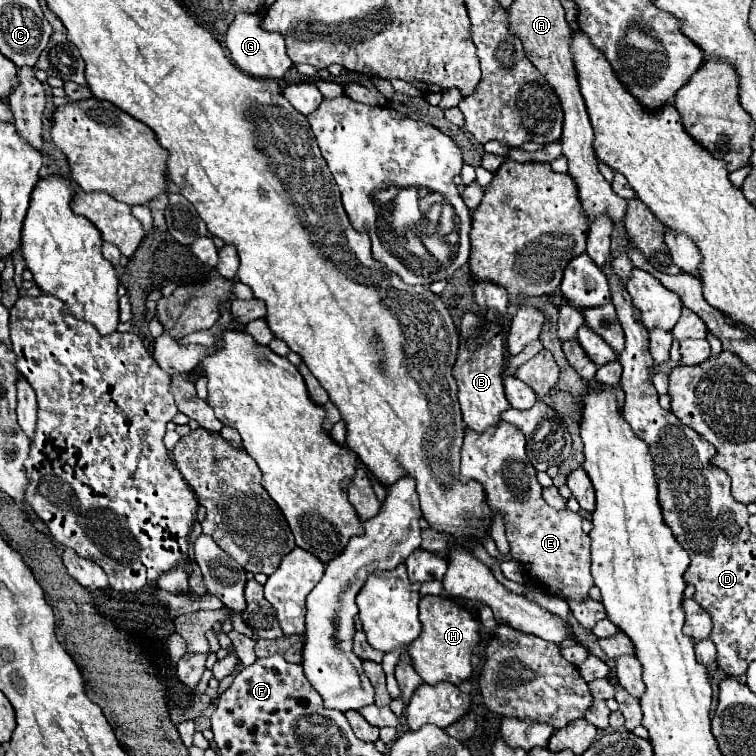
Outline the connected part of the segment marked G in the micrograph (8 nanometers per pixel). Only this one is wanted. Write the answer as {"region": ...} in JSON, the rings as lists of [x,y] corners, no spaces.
{"region":[[[238,14],[232,24],[230,30],[226,30],[226,48],[230,50],[230,58],[234,60],[234,64],[254,76],[254,78],[274,78],[280,80],[284,76],[284,72],[292,66],[292,60],[286,54],[286,44],[280,32],[266,32],[262,28],[262,14]]]}

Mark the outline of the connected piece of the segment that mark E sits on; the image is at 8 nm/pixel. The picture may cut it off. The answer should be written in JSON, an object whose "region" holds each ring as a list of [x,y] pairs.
{"region":[[[498,422],[486,432],[464,430],[460,482],[476,480],[486,490],[486,502],[492,512],[502,512],[506,520],[506,538],[510,554],[520,562],[528,576],[546,592],[584,600],[594,578],[590,574],[590,536],[582,532],[582,516],[568,510],[554,510],[542,498],[542,486],[536,480],[536,470],[526,456],[526,440],[514,424]]]}

